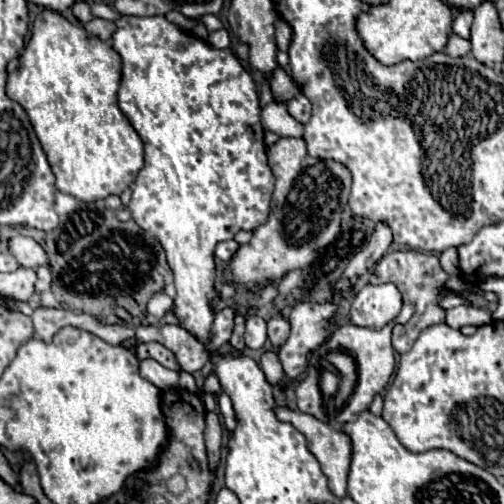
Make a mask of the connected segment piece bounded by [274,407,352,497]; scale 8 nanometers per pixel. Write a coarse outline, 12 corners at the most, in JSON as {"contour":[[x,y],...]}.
{"contour":[[276,407],[306,437],[328,489],[346,497],[350,439],[308,413]]}

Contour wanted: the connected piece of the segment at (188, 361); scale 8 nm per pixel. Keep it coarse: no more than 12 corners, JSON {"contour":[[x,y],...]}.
{"contour":[[142,325],[120,345],[134,351],[144,341],[162,343],[182,371],[206,363],[206,341],[182,325]]}

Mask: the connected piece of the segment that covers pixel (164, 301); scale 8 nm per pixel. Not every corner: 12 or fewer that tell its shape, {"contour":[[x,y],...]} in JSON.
{"contour":[[156,293],[148,303],[148,313],[162,319],[174,309],[174,301]]}

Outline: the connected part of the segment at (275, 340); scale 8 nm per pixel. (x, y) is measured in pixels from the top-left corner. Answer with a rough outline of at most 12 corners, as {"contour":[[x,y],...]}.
{"contour":[[282,315],[268,321],[268,339],[282,347],[290,335],[290,323]]}

